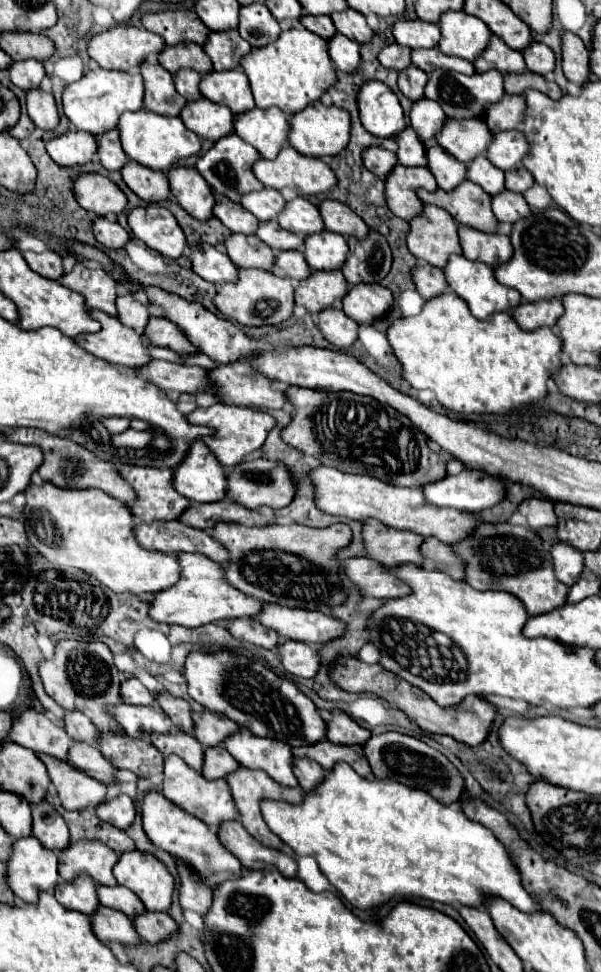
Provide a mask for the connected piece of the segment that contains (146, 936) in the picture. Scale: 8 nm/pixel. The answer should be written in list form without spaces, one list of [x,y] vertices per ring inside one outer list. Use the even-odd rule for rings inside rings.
[[[143,911],[141,915],[133,917],[135,931],[147,943],[159,943],[159,939],[167,939],[171,931],[175,931],[177,923],[163,911]]]

